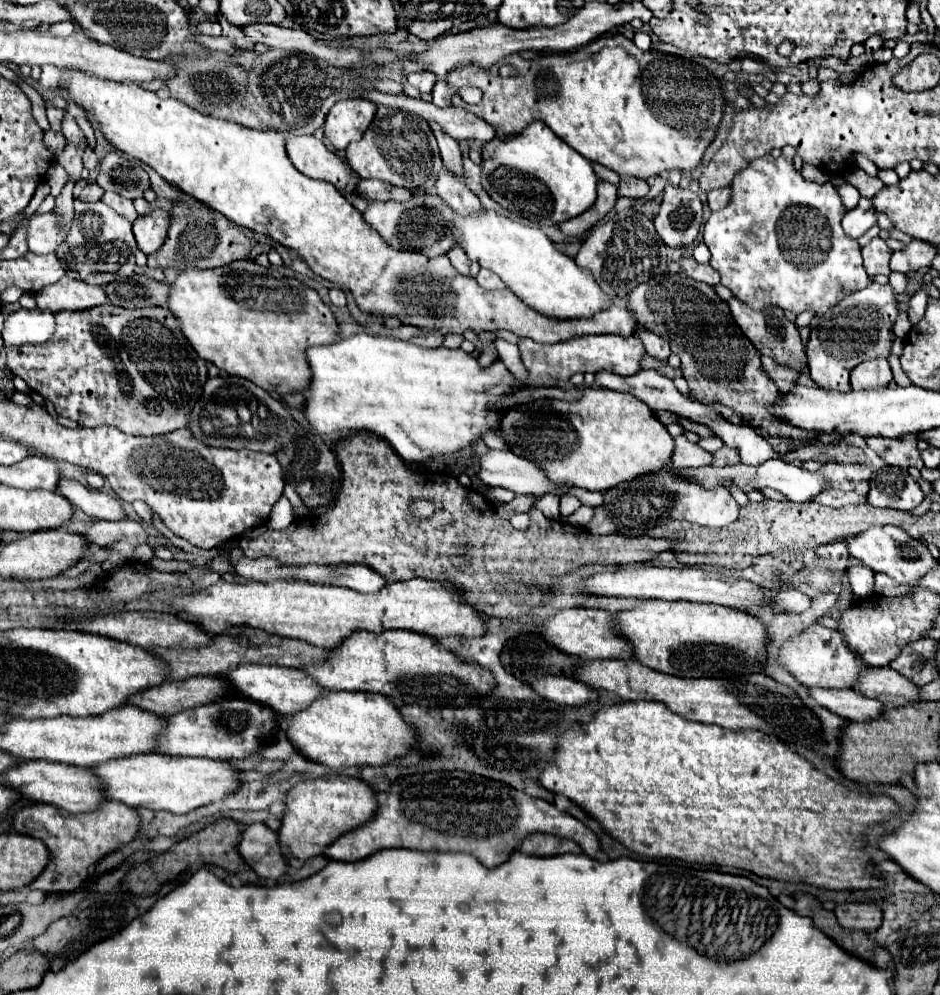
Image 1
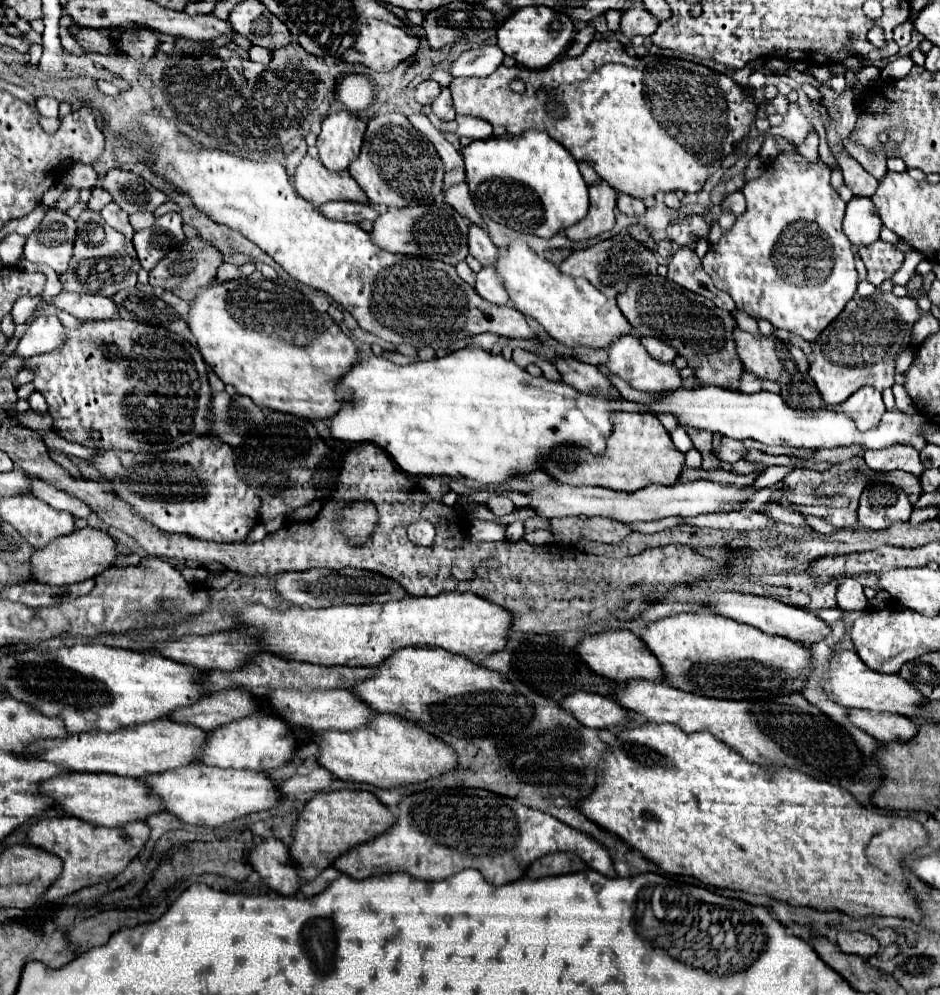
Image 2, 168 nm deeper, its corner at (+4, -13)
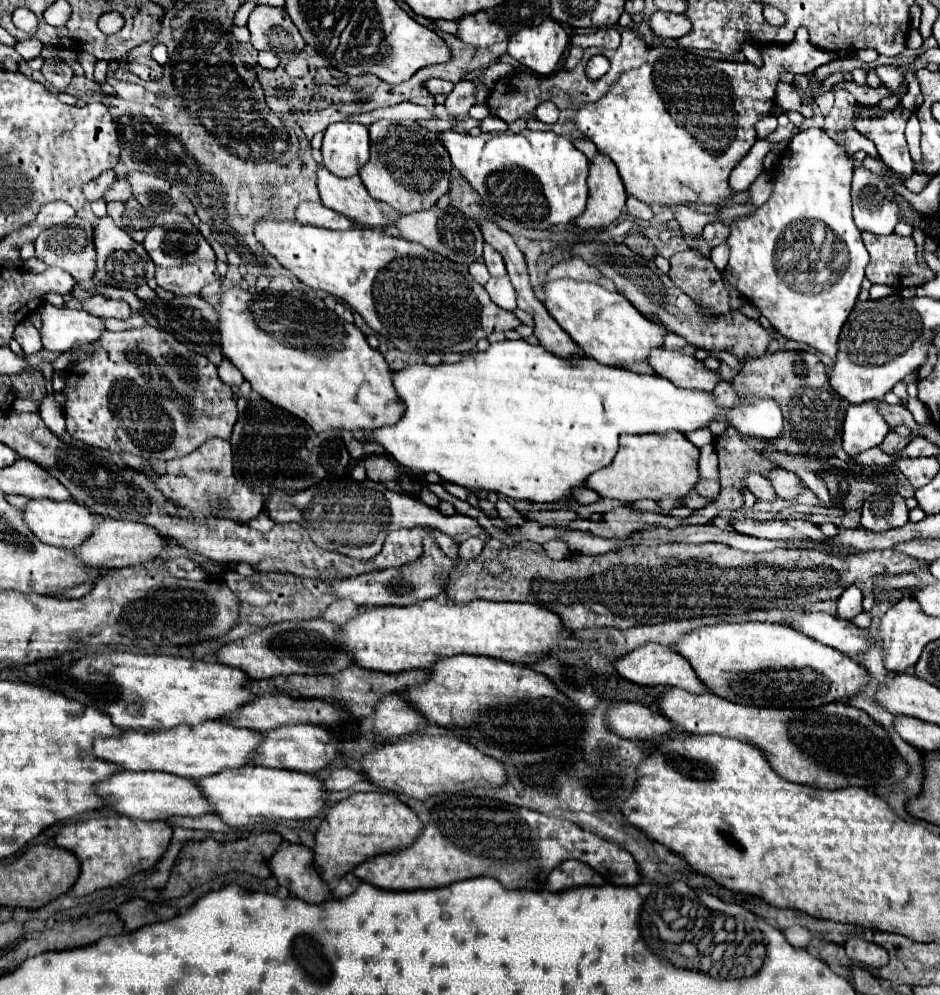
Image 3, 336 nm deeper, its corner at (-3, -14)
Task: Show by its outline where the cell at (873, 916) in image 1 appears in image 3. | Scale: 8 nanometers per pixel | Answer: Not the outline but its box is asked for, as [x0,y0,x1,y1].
[843,937,889,967]

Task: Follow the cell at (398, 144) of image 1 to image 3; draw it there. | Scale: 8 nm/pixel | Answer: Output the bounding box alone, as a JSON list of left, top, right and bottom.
[359,121,451,215]

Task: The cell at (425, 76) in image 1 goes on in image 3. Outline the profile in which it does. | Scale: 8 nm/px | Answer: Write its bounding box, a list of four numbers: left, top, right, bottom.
[425,79,453,95]

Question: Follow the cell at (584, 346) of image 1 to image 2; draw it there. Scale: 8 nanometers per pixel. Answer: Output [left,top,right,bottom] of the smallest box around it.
[604,336,682,392]

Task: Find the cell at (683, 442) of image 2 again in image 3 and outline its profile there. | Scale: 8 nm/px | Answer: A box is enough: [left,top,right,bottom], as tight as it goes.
[687,427,713,447]

